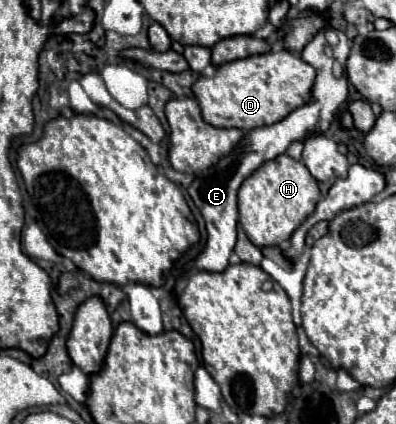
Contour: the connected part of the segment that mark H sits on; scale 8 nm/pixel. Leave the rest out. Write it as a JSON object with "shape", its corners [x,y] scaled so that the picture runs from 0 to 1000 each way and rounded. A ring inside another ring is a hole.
{"shape":[[[715,361],[669,380],[614,427],[604,446],[604,526],[629,568],[649,583],[705,578],[730,564],[730,550],[740,550],[740,540],[750,540],[780,502],[790,502],[806,465],[801,422],[780,408],[780,399],[760,380]]]}

